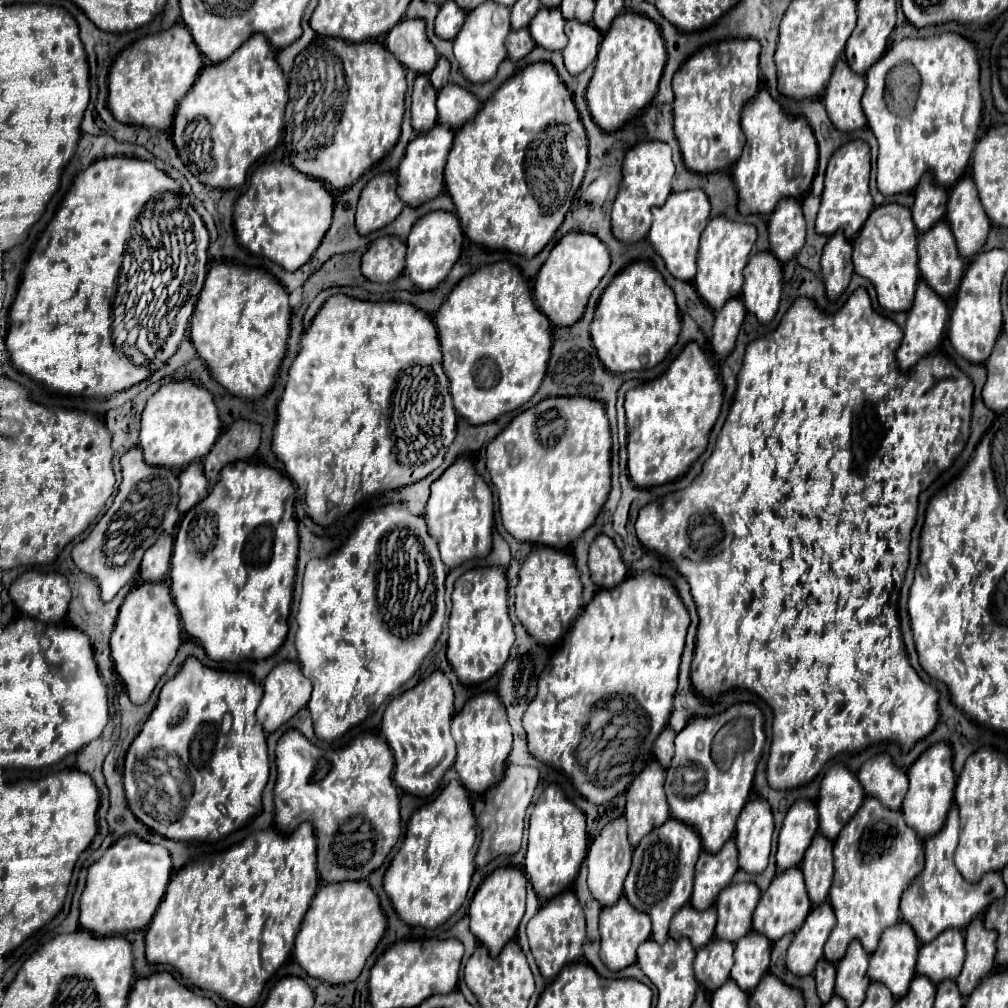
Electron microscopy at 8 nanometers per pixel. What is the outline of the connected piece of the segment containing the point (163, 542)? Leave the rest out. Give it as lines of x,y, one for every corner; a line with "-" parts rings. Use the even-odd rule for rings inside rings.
164,534
164,536
158,536
158,540
146,550
140,564
140,576
144,582
160,582
166,578
170,570
172,548
174,548
172,536

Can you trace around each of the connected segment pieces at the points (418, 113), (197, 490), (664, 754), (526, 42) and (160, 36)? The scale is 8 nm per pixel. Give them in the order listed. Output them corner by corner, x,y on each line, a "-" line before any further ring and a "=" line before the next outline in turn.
418,74
412,92
412,128
416,132
428,132
436,124
436,96
438,92
428,76
=
202,464
186,466
186,470
178,476
178,480
180,480
180,502
178,502
180,512
188,512
204,496
208,496
208,480
204,476
=
668,726
664,728
664,732
656,738
656,744
654,744
654,756
658,758
658,762
668,768
670,766
670,760
674,756
674,736
676,732
=
526,28
522,30
510,30
508,38
506,38
506,50
508,50
508,58
512,58
514,62
524,58
532,48
534,48
534,40
530,36
530,32
=
184,24
140,38
124,48
108,72
108,108
114,118
124,124
166,130
182,96
196,82
202,70
202,54

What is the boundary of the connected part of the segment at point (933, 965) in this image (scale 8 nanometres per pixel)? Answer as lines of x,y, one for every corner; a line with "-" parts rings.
956,928
944,930
930,944
922,944
918,952
916,972
928,976
934,984
956,978
964,964
964,934

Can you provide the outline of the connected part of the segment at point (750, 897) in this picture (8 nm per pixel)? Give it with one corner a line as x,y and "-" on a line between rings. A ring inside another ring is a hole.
752,882
728,884
716,900
718,924
716,936
728,942
738,940
740,936
752,930
752,912
760,900
762,892

